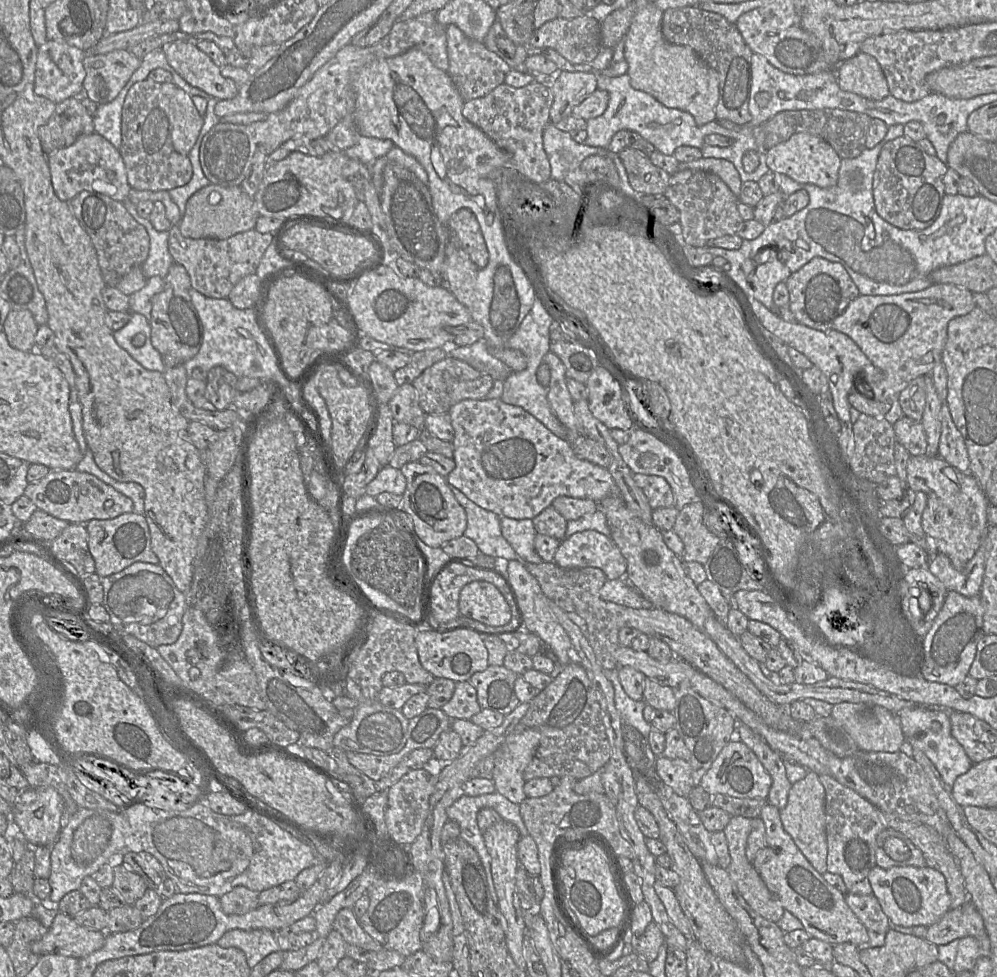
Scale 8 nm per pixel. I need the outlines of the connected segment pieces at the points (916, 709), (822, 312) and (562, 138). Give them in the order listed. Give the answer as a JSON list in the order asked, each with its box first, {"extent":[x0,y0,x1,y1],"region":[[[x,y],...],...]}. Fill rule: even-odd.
[{"extent":[897,705,973,789],"region":[[[916,705],[905,708],[897,714],[902,732],[905,737],[900,750],[911,756],[912,749],[922,750],[930,761],[935,765],[944,783],[952,789],[956,778],[966,773],[973,765],[962,745],[951,734],[951,723],[947,709],[938,707],[925,707]],[[933,722],[939,722],[941,729],[934,732],[931,729]]]},{"extent":[786,257,860,331],"region":[[[814,257],[786,280],[790,294],[789,308],[798,323],[825,331],[832,329],[834,320],[860,296],[859,290],[845,268],[837,262]]]},{"extent":[543,122,608,181],"region":[[[551,122],[543,130],[543,147],[550,162],[550,176],[558,181],[563,181],[568,172],[580,167],[581,162],[586,157],[590,155],[608,155],[608,147],[595,147],[578,143],[571,137],[569,132],[558,129]]]}]

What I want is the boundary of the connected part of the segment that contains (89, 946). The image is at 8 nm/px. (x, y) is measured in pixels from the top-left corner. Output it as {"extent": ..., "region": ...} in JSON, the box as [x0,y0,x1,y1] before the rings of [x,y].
{"extent":[31,912,107,959],"region":[[[59,912],[47,933],[33,942],[31,950],[38,956],[60,954],[82,959],[99,950],[107,933],[79,925],[72,916]]]}

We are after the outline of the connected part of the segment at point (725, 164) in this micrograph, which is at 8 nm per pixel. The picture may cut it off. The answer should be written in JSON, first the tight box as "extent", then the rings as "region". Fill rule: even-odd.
{"extent":[678,158,741,197],"region":[[[700,158],[689,162],[679,163],[678,170],[701,170],[719,176],[730,188],[736,197],[739,197],[741,186],[740,175],[734,164],[721,158]]]}

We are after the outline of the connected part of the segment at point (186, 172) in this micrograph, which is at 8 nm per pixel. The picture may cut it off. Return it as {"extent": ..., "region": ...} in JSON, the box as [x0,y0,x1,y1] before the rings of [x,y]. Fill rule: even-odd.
{"extent":[119,79,192,191],"region":[[[151,79],[136,82],[128,91],[122,107],[121,134],[119,149],[131,188],[140,191],[169,191],[189,183],[192,165],[188,156],[178,153],[172,143],[172,113],[170,99],[177,86],[173,82],[158,83]]]}

